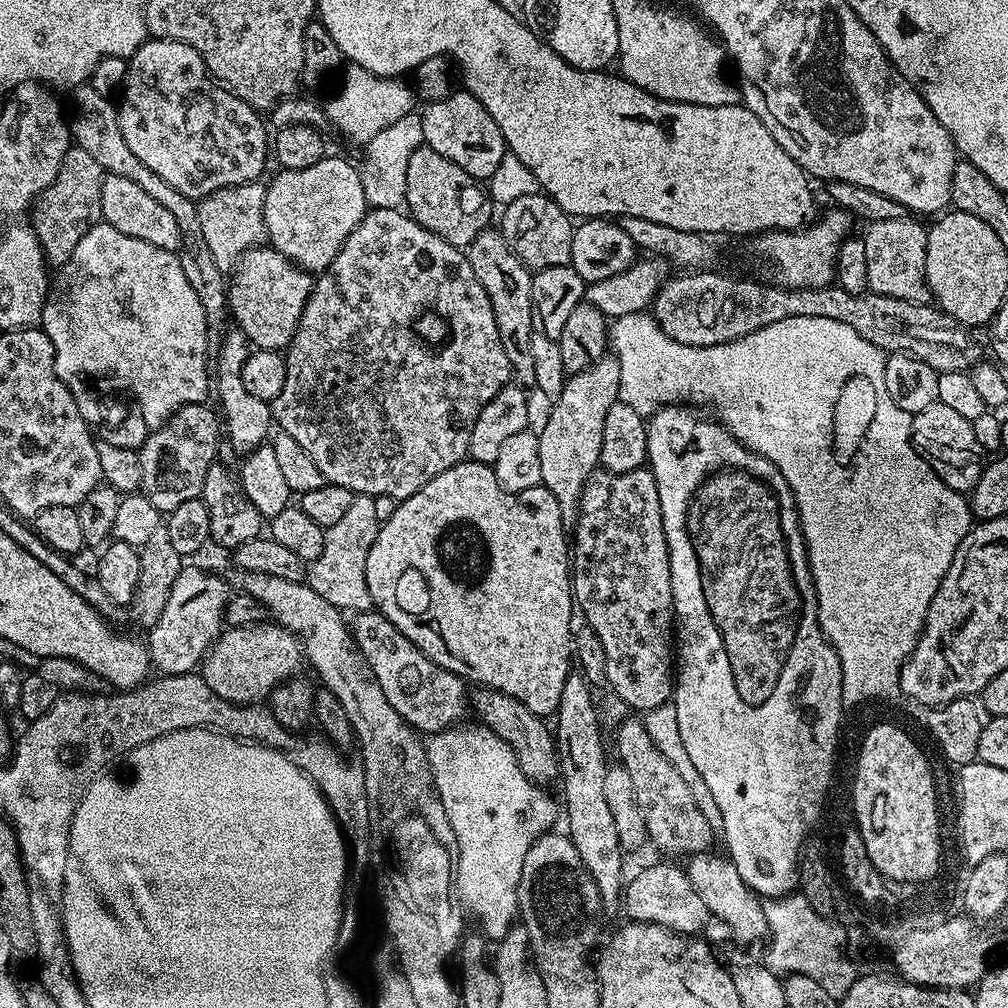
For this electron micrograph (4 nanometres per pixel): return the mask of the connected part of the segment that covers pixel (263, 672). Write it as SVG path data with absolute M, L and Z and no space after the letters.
M261 622L255 626L221 631L220 637L202 661L202 675L206 686L210 686L210 690L214 690L218 698L226 698L235 704L258 704L267 701L278 685L291 680L301 671L300 660L302 664L302 645L290 629L281 628L275 622Z

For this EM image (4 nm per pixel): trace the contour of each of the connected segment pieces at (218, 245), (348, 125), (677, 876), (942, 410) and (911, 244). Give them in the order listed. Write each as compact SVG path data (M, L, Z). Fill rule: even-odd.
M260 180L214 190L214 194L199 201L198 222L202 222L202 238L206 238L206 246L210 246L210 254L214 257L218 270L225 274L231 273L244 253L265 243L265 206L266 187Z
M357 64L345 67L340 90L325 103L325 117L330 124L350 141L367 145L380 130L395 124L402 116L413 113L416 103L415 91L411 85L399 77L384 77L371 74ZM348 67L348 68L347 68ZM347 68L347 70L346 70Z
M664 863L668 864L652 864L627 881L622 892L622 912L628 915L625 917L629 921L637 924L657 924L685 934L703 933L709 917L706 902L702 902L694 886L690 886L687 871L676 865L679 863Z
M935 400L930 406L926 406L926 410L914 413L912 442L925 460L931 461L933 470L940 474L946 486L965 494L971 493L986 460L982 446L978 446L978 438L974 438L971 420L962 418L962 414L958 414L953 408L942 406L940 400Z
M905 215L902 218L890 218L886 222L867 225L868 233L863 233L862 236L866 246L866 274L871 291L890 298L909 300L915 304L927 304L930 300L926 279L928 228L916 220L919 219Z

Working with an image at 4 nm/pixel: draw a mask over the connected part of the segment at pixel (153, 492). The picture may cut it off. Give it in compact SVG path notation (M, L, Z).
M207 403L182 406L161 428L149 431L144 445L139 445L138 451L142 462L142 478L140 488L143 495L154 502L161 514L167 514L179 506L181 502L195 500L203 493L206 482L206 470L217 463L218 453L222 443L222 420L215 407L208 408Z

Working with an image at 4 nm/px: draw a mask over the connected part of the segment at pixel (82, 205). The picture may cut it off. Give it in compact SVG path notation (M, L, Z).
M72 146L62 158L62 166L54 182L40 196L37 196L31 209L30 227L44 251L49 265L64 264L74 254L78 242L94 225L102 220L102 182L106 173L98 162L94 162L86 150Z

